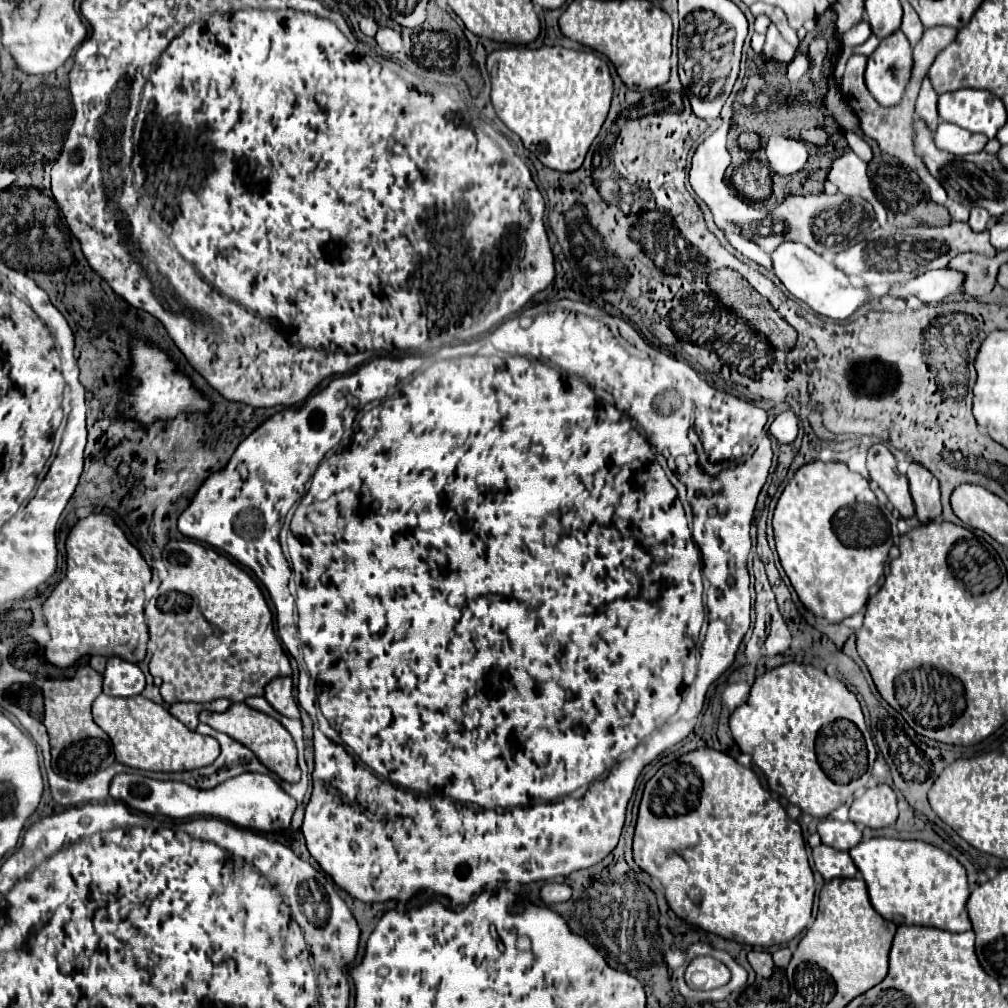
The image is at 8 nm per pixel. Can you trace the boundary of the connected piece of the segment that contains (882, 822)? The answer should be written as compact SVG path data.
M889 785L867 789L851 805L849 819L871 829L881 829L897 821L897 797Z

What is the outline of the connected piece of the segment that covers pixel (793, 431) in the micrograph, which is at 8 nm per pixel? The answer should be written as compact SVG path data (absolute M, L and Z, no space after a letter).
M783 411L775 417L775 421L769 427L769 433L777 439L777 443L793 443L797 437L799 419L793 411Z

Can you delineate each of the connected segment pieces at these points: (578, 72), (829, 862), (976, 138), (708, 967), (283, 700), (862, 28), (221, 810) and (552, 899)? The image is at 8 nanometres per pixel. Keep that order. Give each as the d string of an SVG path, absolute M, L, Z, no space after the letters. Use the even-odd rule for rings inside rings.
M503 47L487 57L487 71L491 75L491 103L499 119L521 137L523 145L537 155L537 159L557 171L575 171L581 167L589 145L597 137L603 121L607 119L613 79L607 63L591 51L575 51L565 47Z
M819 845L813 849L813 861L817 871L825 881L835 877L855 877L857 867L847 851L837 851L829 845Z
M941 123L935 129L935 145L943 151L949 151L953 155L967 155L967 153L979 153L983 145L987 143L987 137L981 133L969 133L953 123Z
M697 957L689 963L689 967L685 971L687 985L691 989L699 989L699 991L723 987L729 983L729 979L731 979L729 969L713 957Z
M277 677L265 687L265 699L275 711L289 719L299 719L299 705L293 697L291 677Z
M863 19L857 25L853 25L853 29L849 29L847 33L843 33L843 41L845 45L861 45L871 37L871 25Z
M121 773L113 777L109 795L115 801L121 801L131 809L143 811L147 815L159 813L173 819L217 817L251 831L287 829L297 807L293 797L289 797L269 775L261 773L241 773L229 781L223 781L213 789L193 789L191 785L177 781L159 781L139 773Z
M547 883L543 889L541 889L541 899L545 903L561 903L561 901L567 901L571 897L573 889L569 889L569 885L565 883Z

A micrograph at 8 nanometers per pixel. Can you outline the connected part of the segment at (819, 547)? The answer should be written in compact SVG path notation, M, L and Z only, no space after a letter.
M813 461L803 465L787 483L777 501L773 529L781 567L785 569L801 603L829 623L841 623L865 607L869 589L883 575L889 549L893 547L891 525L879 509L879 501L871 491L869 481L863 475L849 471L845 463Z

